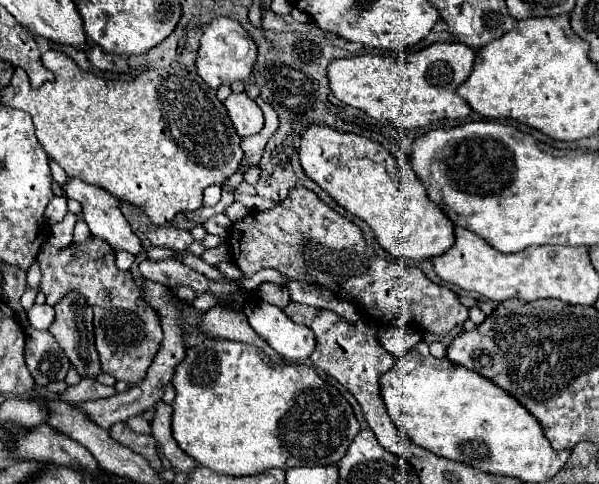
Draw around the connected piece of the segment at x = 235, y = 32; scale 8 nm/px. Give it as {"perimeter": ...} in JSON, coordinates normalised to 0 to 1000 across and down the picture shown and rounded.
{"perimeter":[[[357,37],[351,50],[341,54],[337,79],[334,79],[334,103],[331,103],[331,153],[351,182],[364,182],[367,174],[387,174],[394,165],[414,165],[427,128],[431,95],[417,79],[417,70],[401,54],[391,37]]]}

